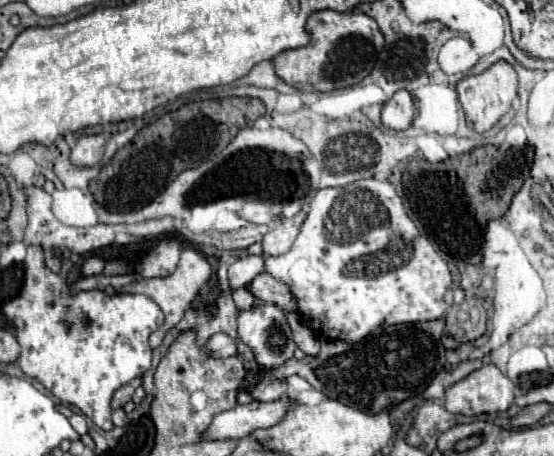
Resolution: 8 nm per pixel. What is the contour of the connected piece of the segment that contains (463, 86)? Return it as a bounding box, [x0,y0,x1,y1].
[457,62,517,132]

